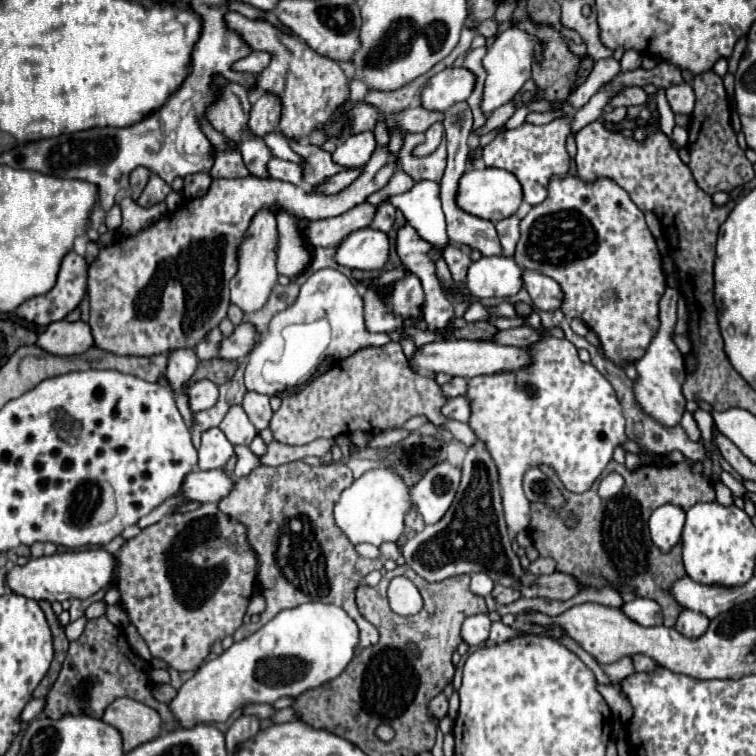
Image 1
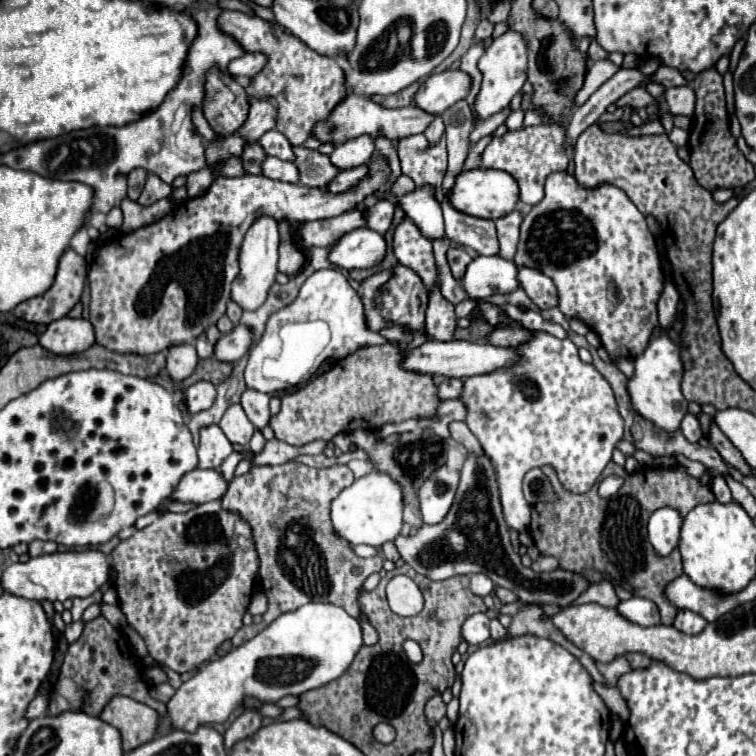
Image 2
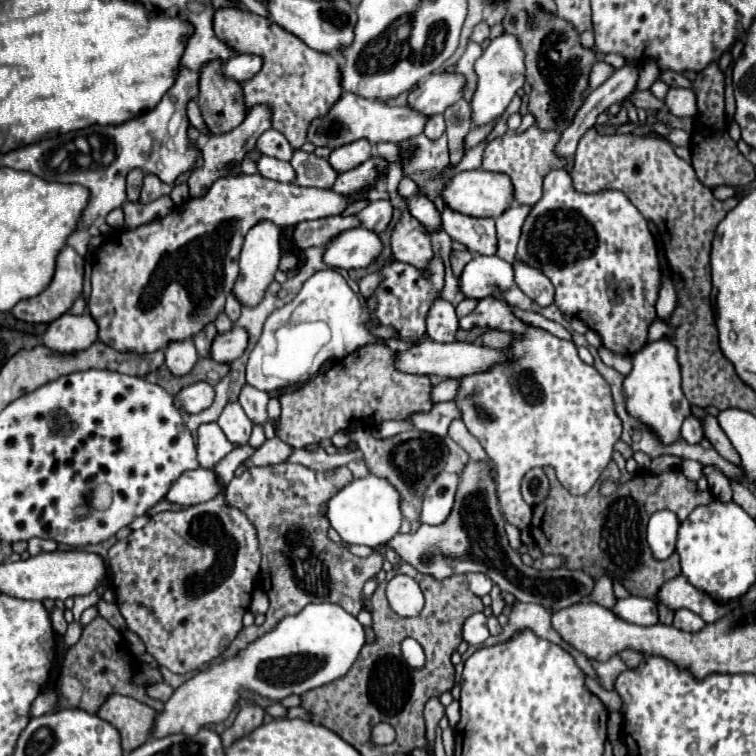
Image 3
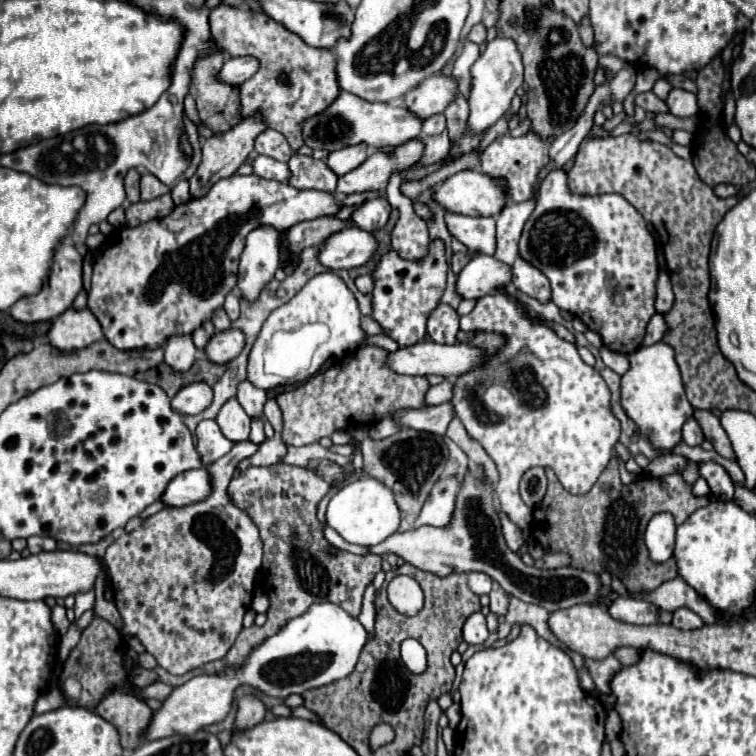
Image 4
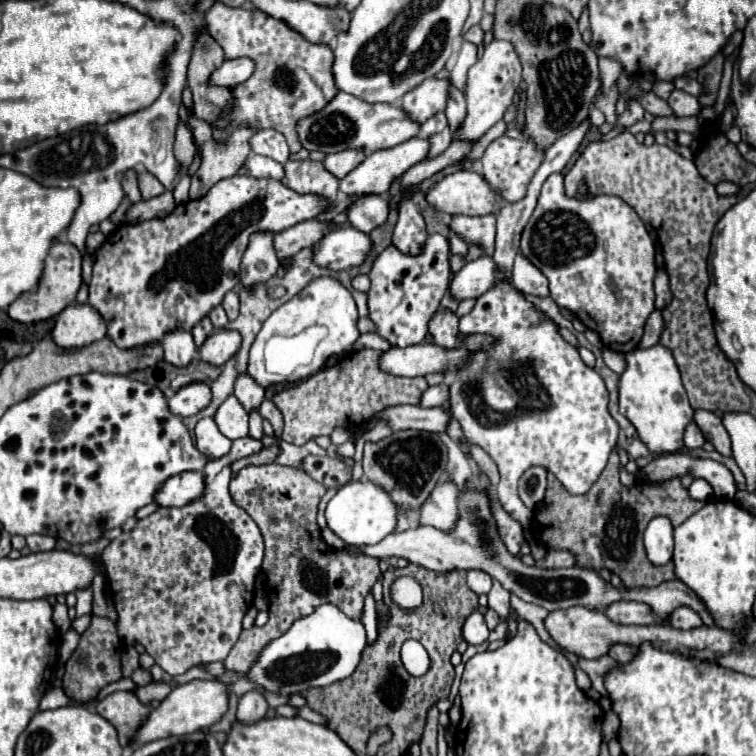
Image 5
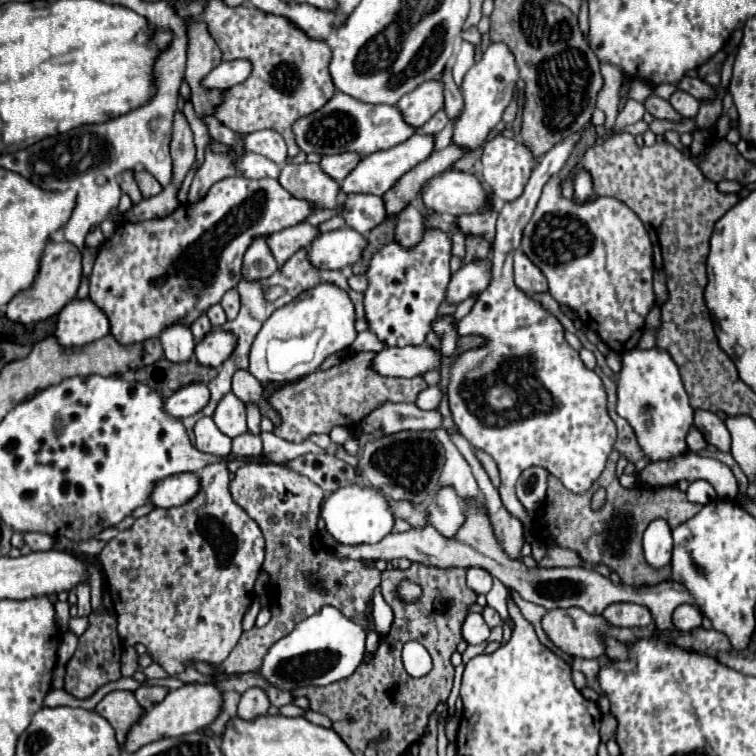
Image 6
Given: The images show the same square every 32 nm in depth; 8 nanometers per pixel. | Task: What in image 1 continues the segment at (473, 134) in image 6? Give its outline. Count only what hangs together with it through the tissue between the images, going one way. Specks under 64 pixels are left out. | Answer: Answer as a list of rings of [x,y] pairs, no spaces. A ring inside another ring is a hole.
[[[510,26],[488,48],[488,54],[484,56],[484,68],[488,72],[486,88],[484,88],[484,98],[482,98],[484,112],[494,112],[498,106],[506,104],[508,100],[514,98],[514,94],[520,92],[520,88],[524,86],[524,82],[532,76],[534,46],[536,46],[536,36],[532,36],[530,32],[526,32],[522,28]]]

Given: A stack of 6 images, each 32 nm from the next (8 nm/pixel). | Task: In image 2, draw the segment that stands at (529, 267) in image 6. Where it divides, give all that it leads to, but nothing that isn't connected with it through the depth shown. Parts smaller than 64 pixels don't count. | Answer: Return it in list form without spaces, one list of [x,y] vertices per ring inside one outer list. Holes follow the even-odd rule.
[[[520,268],[518,280],[520,280],[520,286],[526,290],[526,294],[530,296],[530,300],[540,310],[548,310],[548,308],[558,306],[556,284],[548,276],[544,276],[542,272],[536,272],[532,268]]]

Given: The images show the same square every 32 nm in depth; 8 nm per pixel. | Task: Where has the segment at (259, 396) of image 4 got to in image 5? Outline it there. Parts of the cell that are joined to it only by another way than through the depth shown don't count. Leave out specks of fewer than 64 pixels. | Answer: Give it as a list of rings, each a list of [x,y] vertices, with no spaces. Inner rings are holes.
[[[244,374],[244,376],[238,376],[236,380],[234,396],[240,400],[246,412],[254,412],[254,410],[260,410],[260,404],[264,400],[264,388],[260,388],[258,384],[252,384],[252,378]]]

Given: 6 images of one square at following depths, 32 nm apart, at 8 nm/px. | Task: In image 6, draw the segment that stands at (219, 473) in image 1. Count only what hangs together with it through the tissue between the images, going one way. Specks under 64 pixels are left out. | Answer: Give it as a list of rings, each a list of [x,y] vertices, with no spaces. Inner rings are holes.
[[[184,472],[176,476],[164,478],[152,490],[152,504],[158,508],[172,508],[182,506],[190,498],[200,492],[200,476],[194,472]]]

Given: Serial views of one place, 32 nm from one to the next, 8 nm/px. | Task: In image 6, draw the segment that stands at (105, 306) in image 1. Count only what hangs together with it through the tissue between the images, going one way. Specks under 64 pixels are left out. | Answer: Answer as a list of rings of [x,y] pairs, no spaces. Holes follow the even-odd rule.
[[[240,174],[224,178],[216,182],[200,202],[180,204],[166,218],[146,220],[140,224],[122,222],[114,236],[98,248],[90,276],[90,300],[108,316],[110,334],[122,346],[158,338],[164,328],[174,324],[192,326],[198,316],[206,314],[210,306],[218,304],[222,296],[240,282],[242,256],[252,242],[252,236],[264,236],[296,226],[314,212],[314,202],[292,196],[274,178],[252,180]]]

